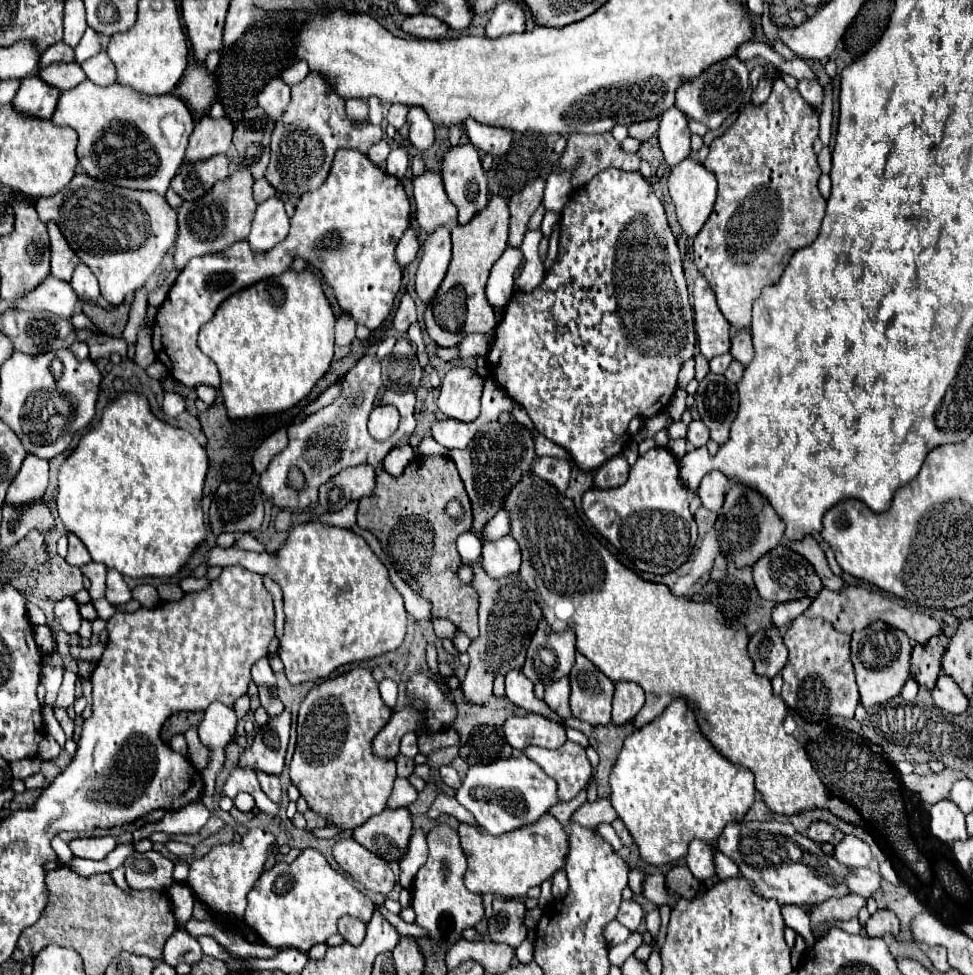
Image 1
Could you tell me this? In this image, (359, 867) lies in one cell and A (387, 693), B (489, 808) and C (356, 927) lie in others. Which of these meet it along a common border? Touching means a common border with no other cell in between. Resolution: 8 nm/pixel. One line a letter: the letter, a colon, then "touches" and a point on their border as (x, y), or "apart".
A: apart
B: apart
C: apart

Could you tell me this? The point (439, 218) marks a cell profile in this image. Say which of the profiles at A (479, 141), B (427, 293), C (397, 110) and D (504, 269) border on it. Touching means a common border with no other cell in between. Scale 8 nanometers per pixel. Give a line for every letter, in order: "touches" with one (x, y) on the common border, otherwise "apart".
A: apart
B: touches (440, 226)
C: apart
D: apart

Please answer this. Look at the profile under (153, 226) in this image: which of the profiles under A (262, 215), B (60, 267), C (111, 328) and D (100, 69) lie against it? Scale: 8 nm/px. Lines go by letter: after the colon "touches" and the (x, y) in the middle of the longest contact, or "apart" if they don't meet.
A: apart
B: touches (65, 239)
C: touches (124, 300)
D: apart

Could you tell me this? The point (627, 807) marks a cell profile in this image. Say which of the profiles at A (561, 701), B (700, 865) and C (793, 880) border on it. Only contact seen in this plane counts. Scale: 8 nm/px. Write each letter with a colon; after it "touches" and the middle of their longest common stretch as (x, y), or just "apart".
A: apart
B: touches (690, 842)
C: touches (725, 825)

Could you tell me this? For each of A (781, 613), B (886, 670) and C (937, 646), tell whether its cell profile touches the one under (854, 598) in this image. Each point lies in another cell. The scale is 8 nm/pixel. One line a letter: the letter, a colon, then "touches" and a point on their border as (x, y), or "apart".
A: touches (808, 607)
B: touches (890, 625)
C: touches (928, 639)

